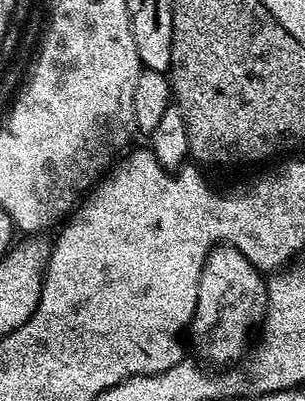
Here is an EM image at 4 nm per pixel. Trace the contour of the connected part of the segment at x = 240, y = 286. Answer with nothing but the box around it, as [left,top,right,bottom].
[189,246,267,368]

